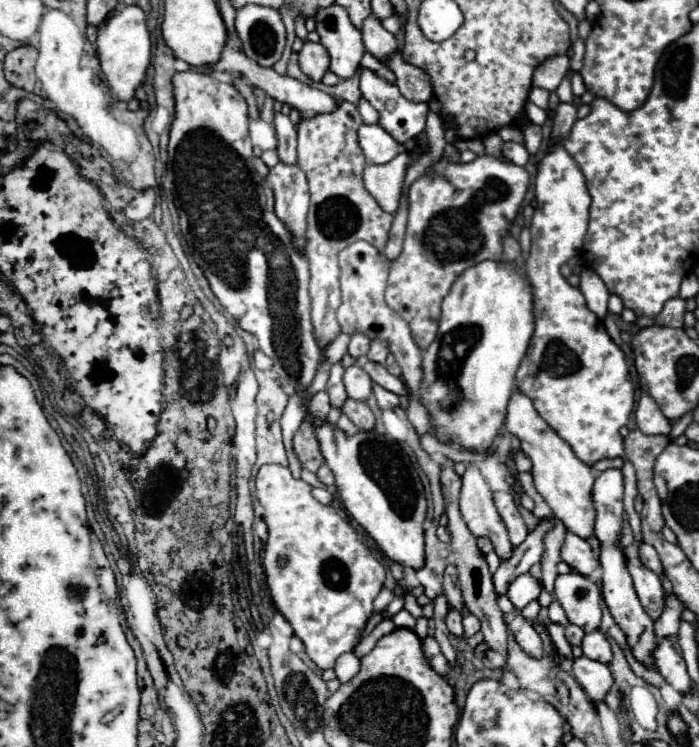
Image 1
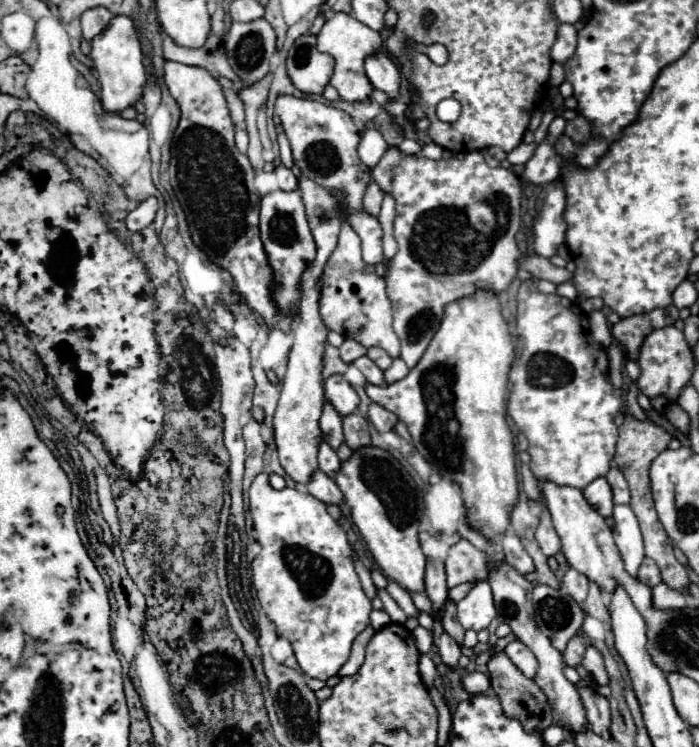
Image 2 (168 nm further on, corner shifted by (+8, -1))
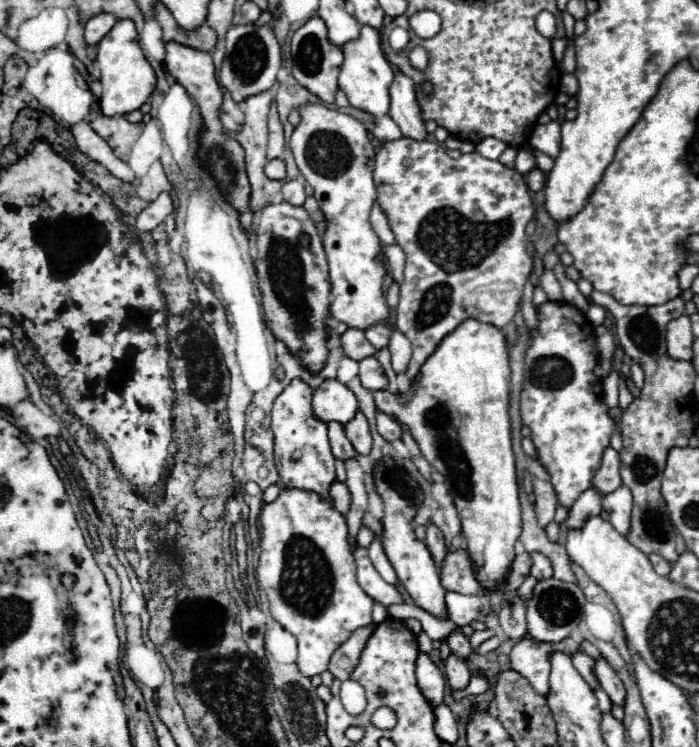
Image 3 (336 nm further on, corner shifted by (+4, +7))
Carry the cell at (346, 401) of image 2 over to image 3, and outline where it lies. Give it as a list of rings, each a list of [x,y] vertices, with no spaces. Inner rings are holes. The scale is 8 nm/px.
[[[327,379],[315,389],[315,393],[313,393],[313,415],[315,415],[315,419],[319,419],[323,423],[335,421],[335,423],[347,425],[355,417],[355,413],[357,413],[355,395],[343,383],[339,383],[337,379]]]

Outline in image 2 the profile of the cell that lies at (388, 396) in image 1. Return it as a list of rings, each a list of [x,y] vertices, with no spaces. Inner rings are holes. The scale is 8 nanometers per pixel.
[[[371,403],[371,407],[369,407],[369,419],[371,419],[371,423],[375,425],[377,431],[391,431],[395,427],[395,423],[397,423],[397,415],[391,413],[391,411],[387,411],[379,403]]]

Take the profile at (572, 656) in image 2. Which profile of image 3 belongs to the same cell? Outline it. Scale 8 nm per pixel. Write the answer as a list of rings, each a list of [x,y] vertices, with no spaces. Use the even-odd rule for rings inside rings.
[[[575,653],[573,665],[575,665],[575,669],[579,671],[579,675],[589,683],[591,689],[597,689],[597,687],[599,687],[599,681],[597,681],[597,677],[595,677],[595,673],[593,673],[595,661],[593,661],[589,655],[585,655],[585,653]]]

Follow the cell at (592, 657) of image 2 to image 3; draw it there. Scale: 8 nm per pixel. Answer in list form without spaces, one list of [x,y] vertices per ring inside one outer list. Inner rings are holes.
[[[599,659],[599,661],[595,663],[595,675],[597,675],[599,683],[601,683],[601,689],[609,695],[611,703],[623,707],[623,705],[625,705],[625,695],[627,695],[625,685],[623,685],[623,681],[619,679],[619,675],[607,665],[605,659]]]

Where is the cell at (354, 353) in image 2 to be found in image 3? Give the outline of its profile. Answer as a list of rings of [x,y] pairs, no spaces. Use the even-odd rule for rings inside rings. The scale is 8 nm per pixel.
[[[347,329],[341,335],[341,347],[343,347],[345,355],[355,361],[361,361],[361,359],[377,353],[377,349],[367,341],[367,337],[361,329]]]

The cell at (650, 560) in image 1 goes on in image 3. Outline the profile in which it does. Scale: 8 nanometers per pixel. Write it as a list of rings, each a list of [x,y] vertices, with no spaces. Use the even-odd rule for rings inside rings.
[[[649,555],[649,559],[651,559],[651,563],[653,563],[653,567],[655,567],[655,571],[659,573],[659,575],[669,575],[669,571],[671,571],[671,563],[669,561],[665,561],[661,555]]]

